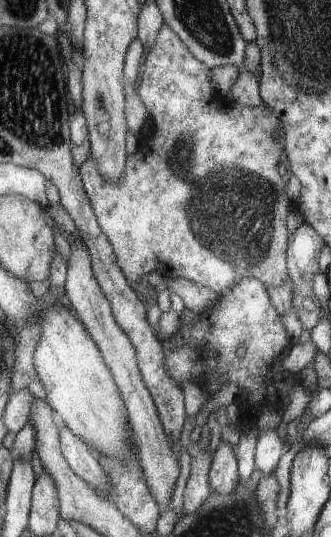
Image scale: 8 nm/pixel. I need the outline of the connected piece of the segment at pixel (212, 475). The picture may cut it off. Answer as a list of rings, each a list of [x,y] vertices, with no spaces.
[[[220,441],[212,454],[208,481],[210,492],[227,494],[239,482],[238,462],[236,461],[235,448],[225,441]]]

